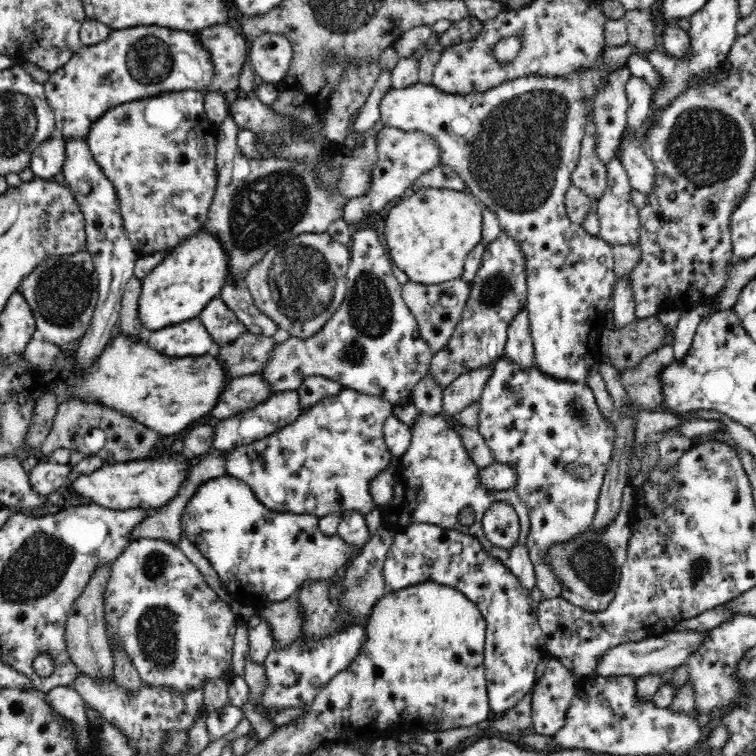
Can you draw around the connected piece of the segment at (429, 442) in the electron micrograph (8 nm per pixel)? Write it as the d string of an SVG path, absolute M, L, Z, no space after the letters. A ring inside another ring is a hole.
M421 414L418 417L418 424L411 430L410 448L399 458L399 464L393 473L395 476L394 496L390 504L381 509L382 522L396 530L413 524L426 523L475 536L486 552L504 562L524 587L528 590L534 588L536 569L527 548L529 514L527 506L519 499L516 491L512 488L494 492L485 490L479 485L480 468L468 458L463 442L453 428L448 426L445 418L424 417ZM494 502L509 504L516 511L520 532L518 542L512 548L498 548L486 538L483 516ZM464 506L470 506L474 510L474 522L470 526L463 526L458 522L458 514Z

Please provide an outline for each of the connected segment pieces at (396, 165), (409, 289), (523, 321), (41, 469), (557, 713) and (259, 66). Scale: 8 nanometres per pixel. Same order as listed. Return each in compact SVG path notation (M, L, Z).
M384 126L374 134L376 149L375 165L372 168L372 182L365 194L355 202L350 200L344 208L345 222L358 224L370 217L383 219L388 208L403 198L412 189L416 177L439 164L441 156L429 136L421 132L410 132L396 127Z
M461 279L430 285L414 282L402 285L403 300L415 316L420 337L428 345L430 354L438 354L440 350L444 350L454 335L464 313L466 302L470 298L470 287L470 283Z
M525 308L511 320L507 328L506 357L516 361L522 367L528 368L535 364L533 341L529 328L529 315Z
M44 459L33 467L28 478L31 491L37 496L46 497L65 483L72 466L68 463L60 465Z
M548 657L544 672L532 689L531 718L532 733L556 736L564 727L569 704L579 683L573 671L568 670L555 657Z
M262 34L249 45L249 62L264 83L278 84L292 62L292 44L279 34Z

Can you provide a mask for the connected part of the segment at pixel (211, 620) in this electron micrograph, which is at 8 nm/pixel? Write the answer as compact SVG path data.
M140 538L109 563L109 577L102 595L104 628L110 650L123 652L134 665L145 686L186 696L192 690L204 690L206 684L223 680L227 686L234 680L232 655L238 616L204 581L196 564L170 540Z

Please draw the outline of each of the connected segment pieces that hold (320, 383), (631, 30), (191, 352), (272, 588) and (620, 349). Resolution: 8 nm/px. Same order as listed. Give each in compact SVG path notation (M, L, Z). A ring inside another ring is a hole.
M310 375L295 390L298 393L300 415L308 413L316 404L327 399L327 396L338 394L343 387L339 382L322 375Z
M648 9L627 10L623 15L628 29L628 44L640 51L650 51L654 48L654 24Z
M198 317L149 331L144 342L154 352L180 358L202 356L215 350L212 337Z
M229 474L206 480L195 488L182 513L181 527L194 547L209 560L231 598L257 610L293 597L298 587L308 579L326 578L345 568L360 551L342 541L337 534L325 535L320 530L317 516L270 510L256 498L247 484Z
M657 317L633 320L626 329L613 331L604 328L599 341L599 351L607 362L612 364L619 372L636 368L648 354L666 346L666 329Z

